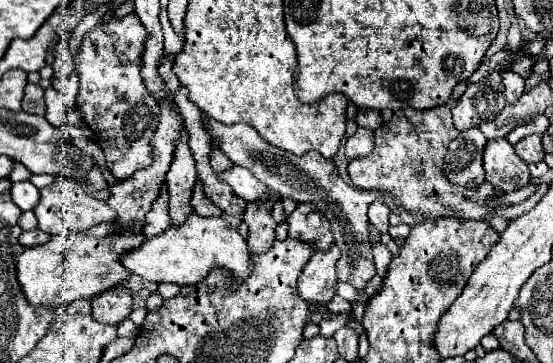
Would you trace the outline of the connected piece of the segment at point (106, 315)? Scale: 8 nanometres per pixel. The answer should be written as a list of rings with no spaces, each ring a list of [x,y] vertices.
[[[120,283],[120,287],[112,287],[110,291],[102,291],[92,297],[92,315],[100,323],[118,325],[122,319],[126,319],[134,305],[134,295],[128,289],[126,283]]]

